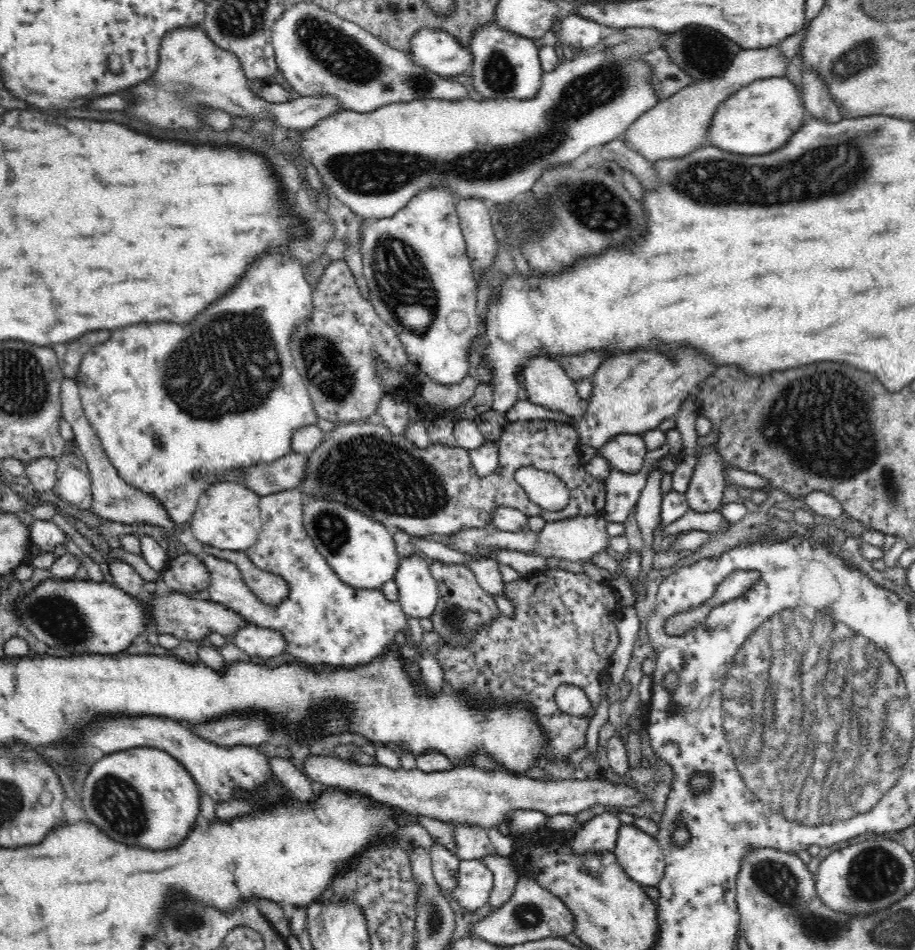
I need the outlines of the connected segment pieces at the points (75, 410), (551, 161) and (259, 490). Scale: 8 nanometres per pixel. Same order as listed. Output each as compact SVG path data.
M65 377L62 381L61 416L71 424L75 436L75 444L80 448L88 467L88 473L90 473L90 486L92 489L91 511L93 514L109 521L122 522L124 524L147 522L150 525L161 526L166 531L172 531L174 521L170 519L166 509L154 497L150 497L150 495L136 489L133 485L126 483L118 474L116 467L110 462L98 435L86 418L76 379Z
M599 42L592 48L574 52L572 58L559 62L552 72L543 72L538 93L532 99L484 99L483 102L476 102L476 100L470 98L460 100L460 102L424 99L416 102L382 106L380 109L370 113L340 110L338 113L320 120L315 126L298 131L300 136L295 139L292 145L295 151L300 153L302 160L316 169L325 188L334 194L342 204L363 219L390 218L390 216L394 216L402 206L406 206L406 202L416 192L420 192L422 188L428 188L428 184L429 186L432 186L432 184L433 186L445 186L453 190L459 199L483 198L490 205L506 205L519 200L528 193L530 188L534 186L536 178L539 178L544 170L571 163L592 146L602 146L608 141L621 138L638 117L657 106L662 100L655 86L653 86L653 68L643 60L642 55L639 55L634 50L629 56L622 58L620 54L615 54L612 51L612 47Z
M292 452L271 463L254 465L244 472L247 487L259 496L300 489L307 469L308 453Z

